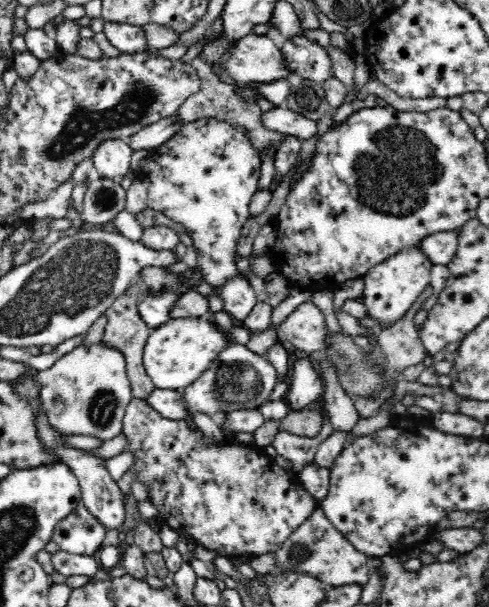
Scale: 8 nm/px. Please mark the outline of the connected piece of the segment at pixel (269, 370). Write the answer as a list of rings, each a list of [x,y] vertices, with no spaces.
[[[227,311],[217,313],[213,321],[225,333],[227,344],[204,374],[195,380],[195,383],[186,386],[181,391],[188,408],[189,418],[193,412],[205,412],[218,422],[219,410],[225,410],[228,413],[241,408],[262,409],[279,379],[277,369],[273,367],[265,354],[259,355],[251,351],[246,344],[241,344],[232,338],[232,330],[236,322]]]

